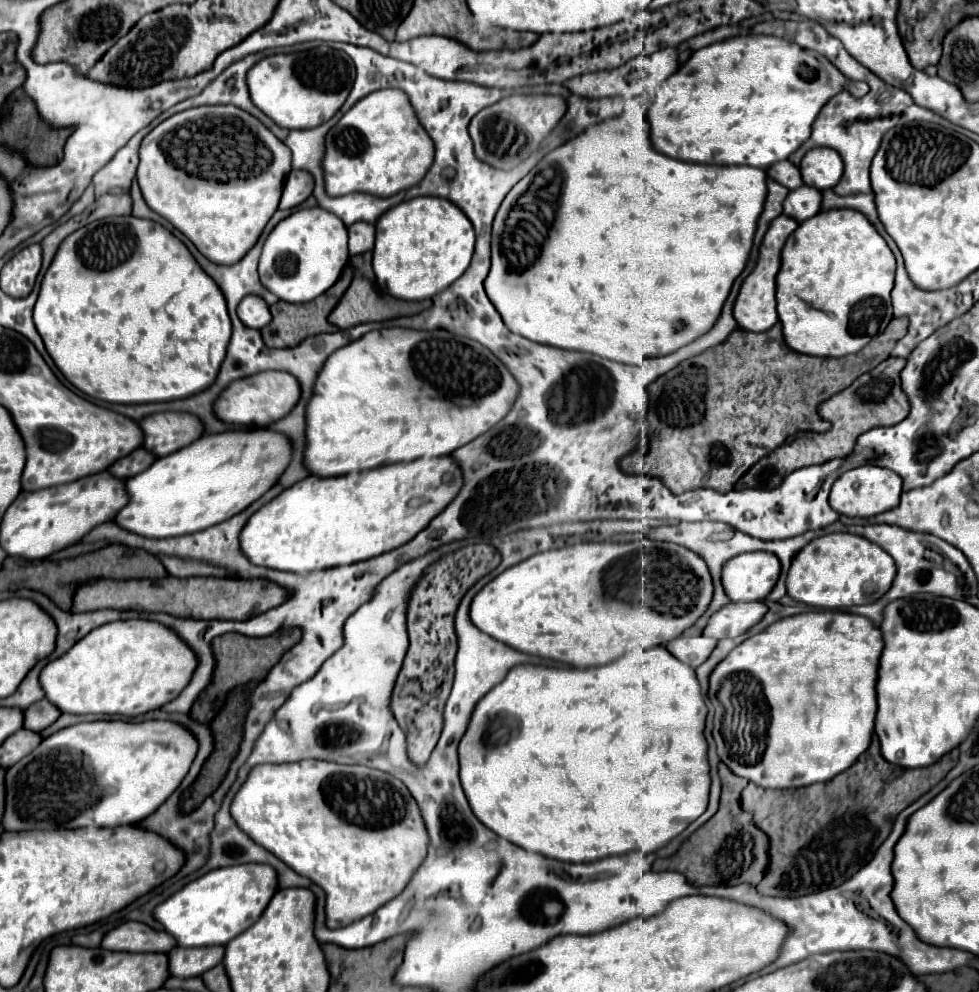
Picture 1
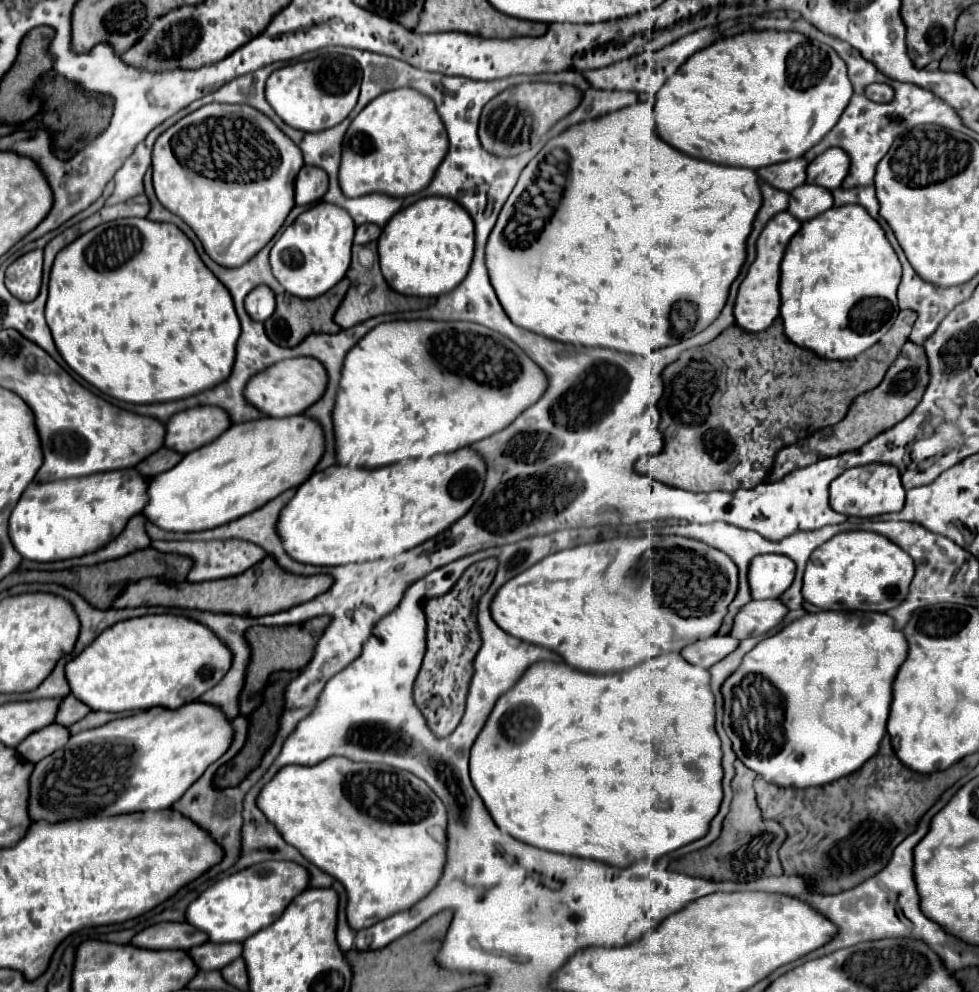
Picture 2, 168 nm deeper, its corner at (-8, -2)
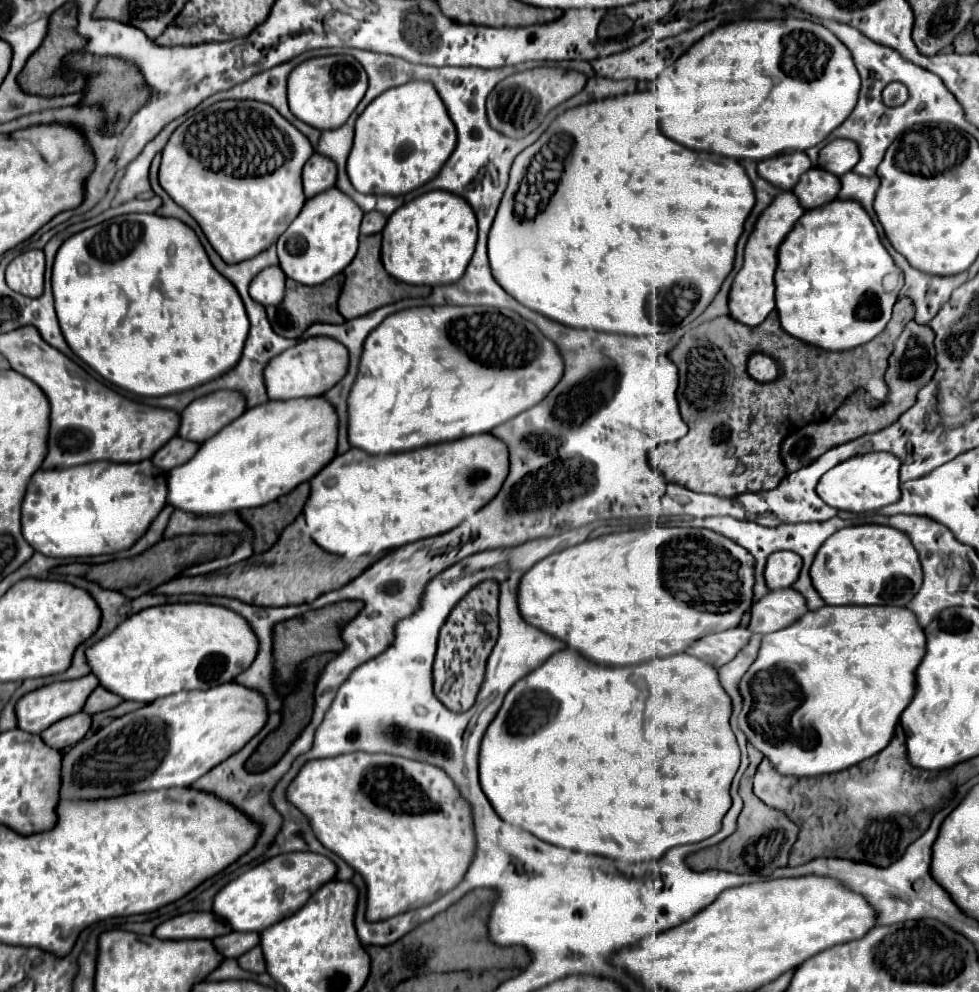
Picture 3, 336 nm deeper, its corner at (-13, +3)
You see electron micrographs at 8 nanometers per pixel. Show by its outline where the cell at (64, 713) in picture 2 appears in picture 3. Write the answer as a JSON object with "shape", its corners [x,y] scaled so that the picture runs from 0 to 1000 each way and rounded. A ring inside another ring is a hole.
{"shape":[[[95,695],[95,699],[89,703],[87,711],[85,711],[85,717],[95,721],[95,719],[101,719],[101,717],[107,717],[107,715],[113,715],[117,711],[122,711],[124,707],[115,701],[115,699],[109,699],[109,695]]]}

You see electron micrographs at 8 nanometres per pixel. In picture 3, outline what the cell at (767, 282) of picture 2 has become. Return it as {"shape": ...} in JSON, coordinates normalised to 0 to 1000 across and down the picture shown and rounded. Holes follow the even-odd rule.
{"shape":[[[806,193],[794,197],[790,205],[777,215],[771,233],[763,243],[759,269],[753,275],[745,295],[745,316],[751,324],[771,330],[777,328],[783,322],[783,318],[792,311],[792,271],[794,271],[796,247],[800,245],[800,239],[804,239],[804,235],[810,231],[810,227],[820,215],[822,213],[818,211],[814,199]]]}

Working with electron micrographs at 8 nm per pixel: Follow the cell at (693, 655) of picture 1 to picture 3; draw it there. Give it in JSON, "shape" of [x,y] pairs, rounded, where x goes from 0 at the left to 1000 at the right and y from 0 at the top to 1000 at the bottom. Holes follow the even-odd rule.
{"shape":[[[749,632],[736,638],[726,638],[716,642],[714,646],[710,646],[702,658],[710,660],[718,666],[722,666],[724,670],[728,670],[730,674],[734,674],[736,670],[741,670],[743,666],[747,666],[755,654],[759,654],[759,650],[763,650],[767,642],[767,636],[761,632]]]}

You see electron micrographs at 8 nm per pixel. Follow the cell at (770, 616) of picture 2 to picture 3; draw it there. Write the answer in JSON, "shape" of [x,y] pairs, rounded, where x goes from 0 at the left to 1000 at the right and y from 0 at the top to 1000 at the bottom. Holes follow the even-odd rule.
{"shape":[[[792,594],[785,596],[779,604],[775,604],[767,614],[767,638],[790,638],[796,636],[808,628],[812,628],[816,622],[824,618],[824,610],[818,598],[812,594]]]}

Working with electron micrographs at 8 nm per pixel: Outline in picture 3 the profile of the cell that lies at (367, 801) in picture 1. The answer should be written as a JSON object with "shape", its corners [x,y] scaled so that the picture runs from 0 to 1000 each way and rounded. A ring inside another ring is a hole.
{"shape":[[[352,759],[336,765],[314,767],[295,789],[291,803],[314,826],[330,854],[361,874],[375,892],[375,928],[389,928],[412,918],[428,916],[461,898],[477,878],[485,844],[481,840],[481,816],[453,775],[393,759]]]}

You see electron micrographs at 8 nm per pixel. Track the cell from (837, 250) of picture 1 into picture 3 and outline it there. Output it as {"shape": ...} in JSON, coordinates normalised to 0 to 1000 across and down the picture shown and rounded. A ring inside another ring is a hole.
{"shape":[[[853,201],[837,211],[822,213],[812,231],[796,249],[796,267],[792,273],[792,303],[800,332],[810,340],[845,354],[865,354],[888,346],[910,322],[912,307],[924,285],[908,253],[902,249],[892,221],[875,203]]]}

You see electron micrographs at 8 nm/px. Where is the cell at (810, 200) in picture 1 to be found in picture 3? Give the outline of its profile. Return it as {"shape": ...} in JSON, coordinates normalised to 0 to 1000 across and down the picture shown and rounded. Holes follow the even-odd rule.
{"shape":[[[835,168],[826,170],[818,178],[818,184],[812,186],[810,191],[810,197],[816,201],[822,213],[849,205],[851,201],[855,201],[855,195],[857,195],[857,178],[849,178],[849,174],[841,174],[841,170]]]}

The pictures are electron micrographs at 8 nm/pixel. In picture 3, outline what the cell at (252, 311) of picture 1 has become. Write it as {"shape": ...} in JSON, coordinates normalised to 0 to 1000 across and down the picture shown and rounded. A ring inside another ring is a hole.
{"shape":[[[285,269],[271,271],[254,287],[256,301],[267,305],[269,309],[285,307],[289,303],[289,295],[291,295],[291,279]]]}

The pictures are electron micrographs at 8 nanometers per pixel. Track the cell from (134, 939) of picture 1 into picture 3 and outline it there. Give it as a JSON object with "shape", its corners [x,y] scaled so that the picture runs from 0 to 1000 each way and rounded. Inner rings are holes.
{"shape":[[[187,920],[164,930],[156,945],[160,947],[220,947],[228,941],[234,941],[232,932],[224,928],[224,924],[216,924],[216,920]]]}

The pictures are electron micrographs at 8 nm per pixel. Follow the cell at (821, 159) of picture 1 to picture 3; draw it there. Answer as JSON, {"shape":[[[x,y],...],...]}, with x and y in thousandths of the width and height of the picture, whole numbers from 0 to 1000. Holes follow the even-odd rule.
{"shape":[[[853,140],[837,152],[835,168],[851,174],[853,178],[859,178],[867,174],[875,166],[875,162],[877,162],[875,146],[867,140]]]}

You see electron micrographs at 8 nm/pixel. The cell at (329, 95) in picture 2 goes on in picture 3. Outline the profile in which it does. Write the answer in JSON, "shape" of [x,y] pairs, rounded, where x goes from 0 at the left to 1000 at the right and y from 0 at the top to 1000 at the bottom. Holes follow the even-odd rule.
{"shape":[[[336,55],[314,59],[305,64],[293,78],[293,102],[297,114],[305,122],[326,132],[350,126],[371,100],[373,92],[375,92],[375,74],[371,66],[359,55]]]}

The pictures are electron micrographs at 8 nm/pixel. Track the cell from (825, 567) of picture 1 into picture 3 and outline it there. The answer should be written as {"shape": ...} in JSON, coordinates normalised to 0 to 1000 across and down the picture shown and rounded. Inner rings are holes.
{"shape":[[[875,529],[851,537],[828,570],[828,586],[845,610],[924,612],[941,592],[939,559],[924,537],[904,529]]]}

